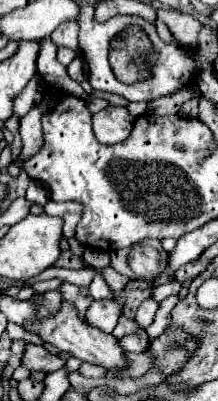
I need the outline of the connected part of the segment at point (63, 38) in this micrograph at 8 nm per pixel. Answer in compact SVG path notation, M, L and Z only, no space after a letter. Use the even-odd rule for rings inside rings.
M62 22L54 32L52 40L56 46L66 46L66 48L78 48L78 22Z

